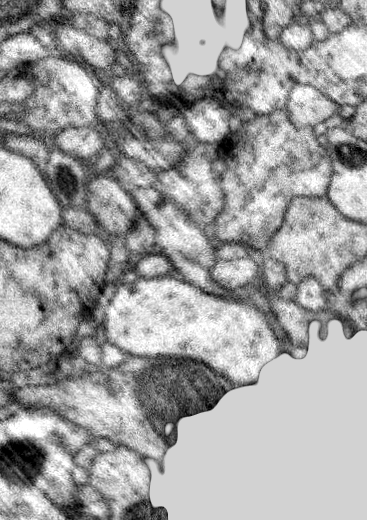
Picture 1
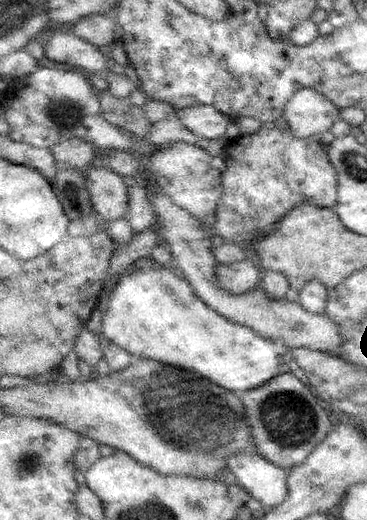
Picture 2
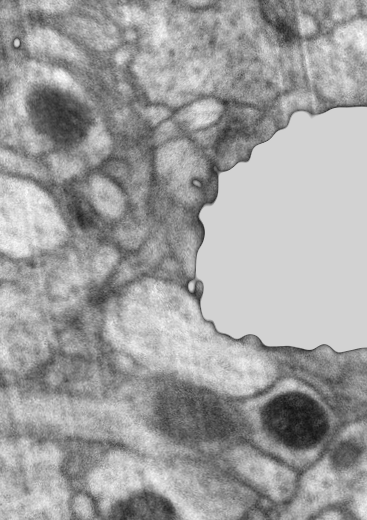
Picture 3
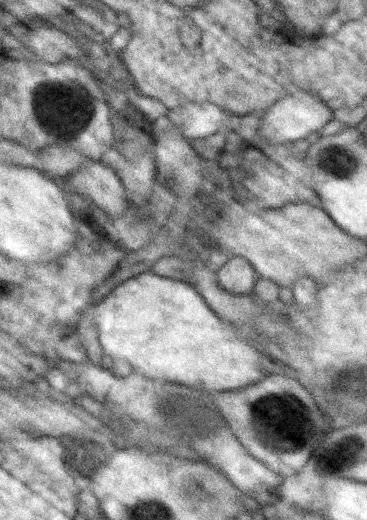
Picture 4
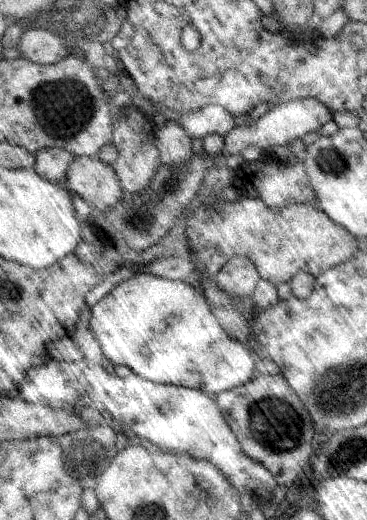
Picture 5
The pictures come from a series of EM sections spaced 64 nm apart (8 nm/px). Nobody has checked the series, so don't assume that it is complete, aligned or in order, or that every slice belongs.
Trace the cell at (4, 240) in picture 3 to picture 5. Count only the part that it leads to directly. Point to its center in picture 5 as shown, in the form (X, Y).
(32, 221)

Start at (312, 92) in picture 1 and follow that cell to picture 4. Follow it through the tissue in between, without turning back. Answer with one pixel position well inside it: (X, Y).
(292, 119)

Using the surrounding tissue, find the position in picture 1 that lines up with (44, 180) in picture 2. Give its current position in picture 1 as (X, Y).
(37, 171)

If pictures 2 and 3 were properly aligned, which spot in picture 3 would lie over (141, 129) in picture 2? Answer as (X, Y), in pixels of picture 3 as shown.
(143, 136)

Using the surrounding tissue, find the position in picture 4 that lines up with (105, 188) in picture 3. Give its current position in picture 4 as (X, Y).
(107, 181)

